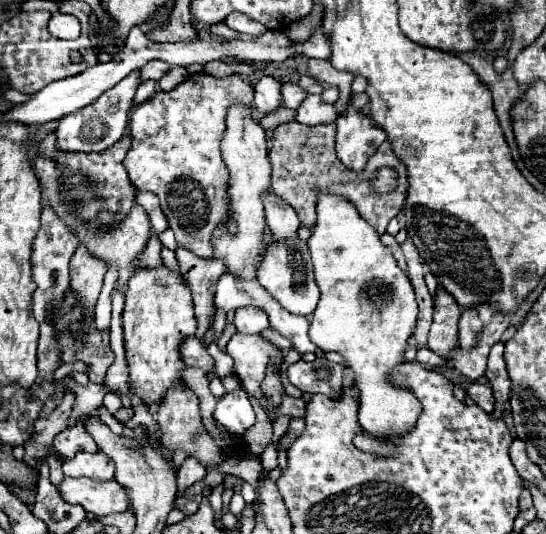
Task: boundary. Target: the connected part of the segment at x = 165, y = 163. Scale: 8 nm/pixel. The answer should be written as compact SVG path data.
M193 74L189 76L185 82L181 82L177 88L173 88L171 92L157 92L151 100L139 104L131 116L129 116L129 136L131 136L131 148L129 148L129 154L125 156L125 170L129 174L129 180L131 184L137 188L137 190L147 190L147 192L153 192L159 200L161 200L161 210L169 222L169 228L175 232L175 238L179 244L183 244L187 250L191 250L193 254L197 254L199 258L213 258L213 246L211 246L211 240L213 240L213 230L217 230L217 226L221 226L221 218L225 218L225 182L229 180L229 170L221 158L221 150L219 150L219 142L223 138L223 132L225 132L225 118L227 118L227 108L231 102L245 102L245 104L251 104L253 102L253 86L247 84L245 80L241 80L237 74L233 76L227 76L227 78L215 78L215 76L209 76L209 74Z

